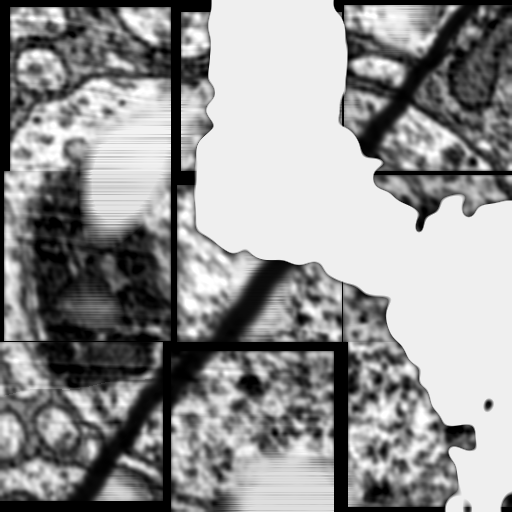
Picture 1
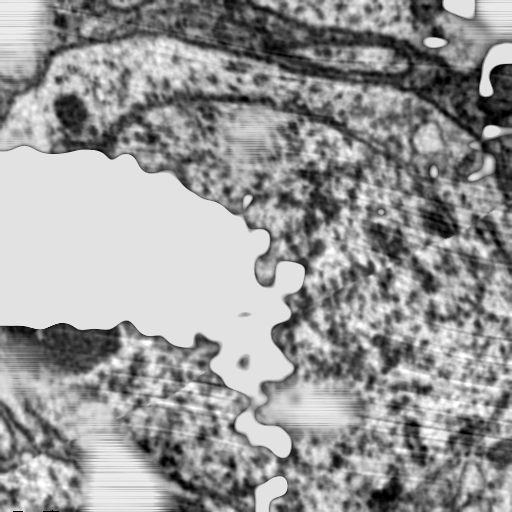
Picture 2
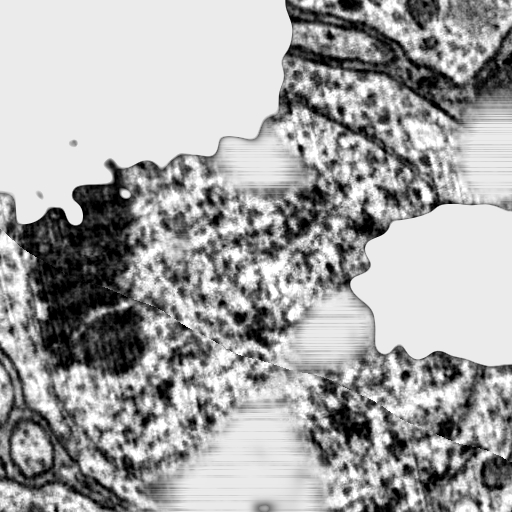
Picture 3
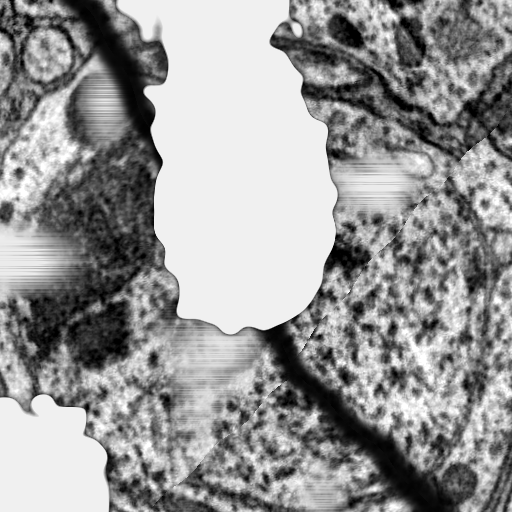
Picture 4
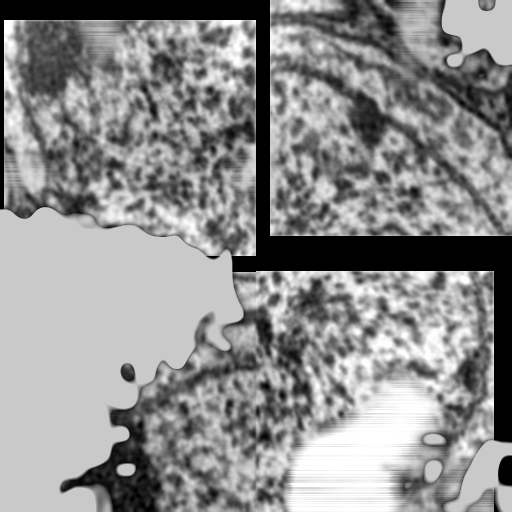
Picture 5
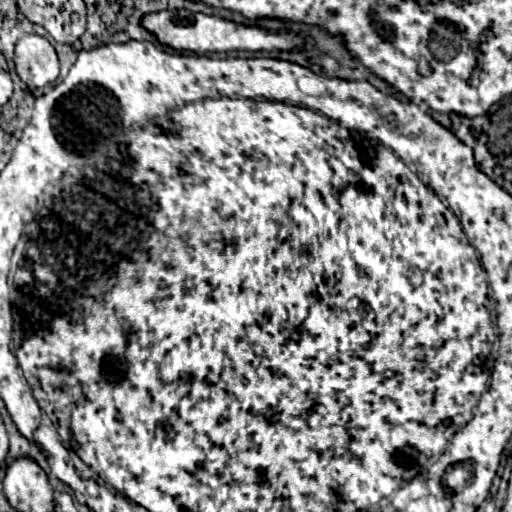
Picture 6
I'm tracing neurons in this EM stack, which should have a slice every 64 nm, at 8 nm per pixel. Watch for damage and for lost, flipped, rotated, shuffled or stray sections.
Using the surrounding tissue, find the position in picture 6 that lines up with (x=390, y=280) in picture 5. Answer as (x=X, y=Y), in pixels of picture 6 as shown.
(x=417, y=274)

